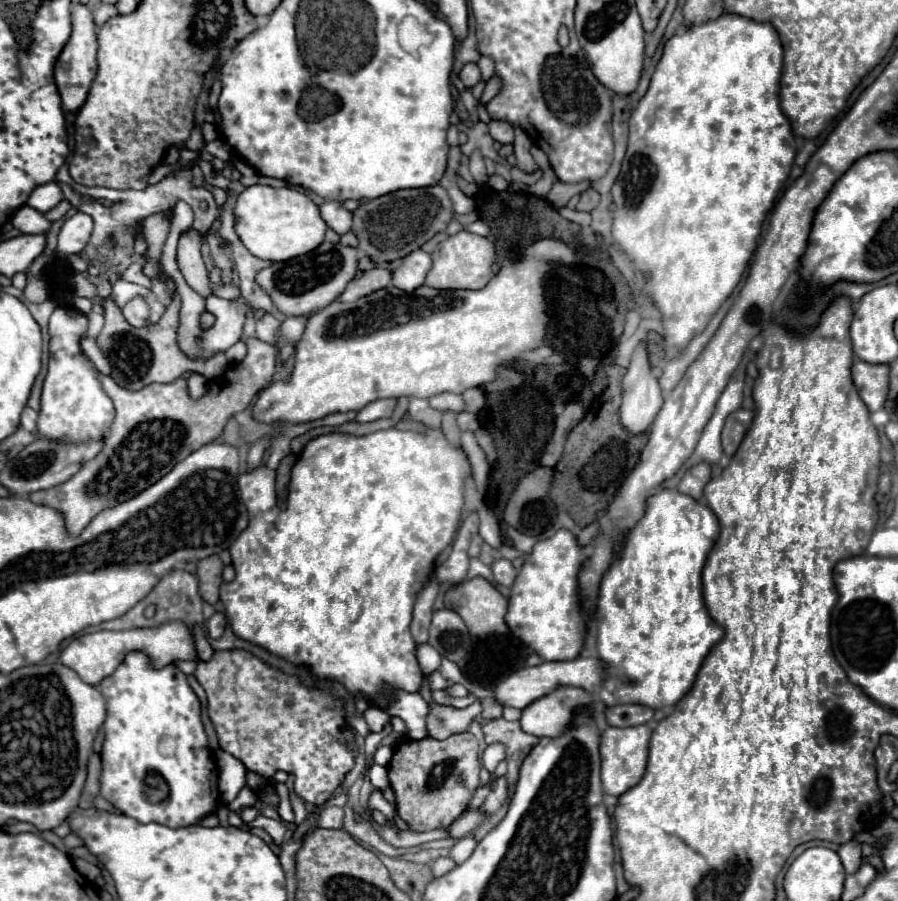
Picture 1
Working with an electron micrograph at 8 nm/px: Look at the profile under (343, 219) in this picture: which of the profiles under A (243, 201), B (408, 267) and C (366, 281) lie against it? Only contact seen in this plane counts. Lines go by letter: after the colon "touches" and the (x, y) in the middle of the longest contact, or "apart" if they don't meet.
A: touches (322, 218)
B: apart
C: apart

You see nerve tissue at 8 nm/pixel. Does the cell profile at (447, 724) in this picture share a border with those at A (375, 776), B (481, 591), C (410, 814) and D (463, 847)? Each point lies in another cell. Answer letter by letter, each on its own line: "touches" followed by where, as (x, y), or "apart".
A: apart
B: apart
C: touches (447, 737)
D: apart

